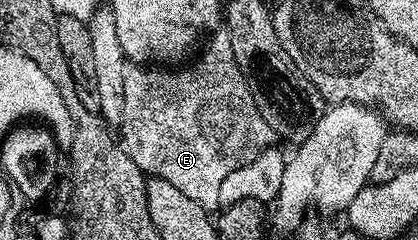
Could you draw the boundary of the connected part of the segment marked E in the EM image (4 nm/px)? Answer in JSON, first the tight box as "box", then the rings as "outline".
{"box":[119,29,275,209],"outline":[[[217,29],[208,36],[207,42],[209,44],[206,45],[205,52],[190,67],[185,67],[182,71],[154,69],[152,66],[134,62],[130,62],[126,66],[123,73],[123,117],[119,124],[119,142],[124,147],[127,157],[131,157],[131,161],[135,161],[135,165],[139,165],[139,169],[145,172],[146,176],[156,176],[156,178],[163,181],[171,181],[171,185],[175,185],[175,189],[179,189],[179,193],[185,194],[186,197],[191,197],[191,201],[195,201],[195,205],[213,209],[218,206],[219,185],[223,181],[223,177],[227,177],[227,173],[235,173],[235,169],[253,162],[266,149],[272,148],[275,136],[271,125],[267,125],[267,121],[263,121],[263,117],[251,97],[251,89],[235,61],[235,53],[231,49],[231,37],[225,30]]]}

